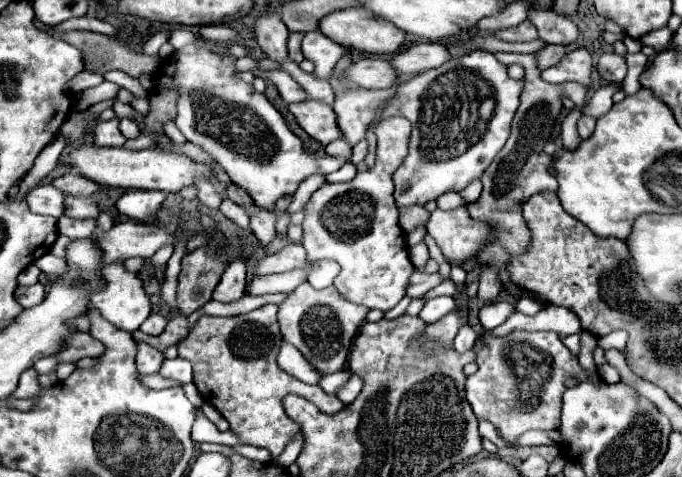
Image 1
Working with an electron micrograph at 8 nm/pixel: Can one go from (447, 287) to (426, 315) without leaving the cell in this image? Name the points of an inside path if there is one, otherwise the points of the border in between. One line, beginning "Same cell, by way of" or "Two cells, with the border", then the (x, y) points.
Two cells, with the border (425, 302), (438, 296), (452, 296), (457, 298)

